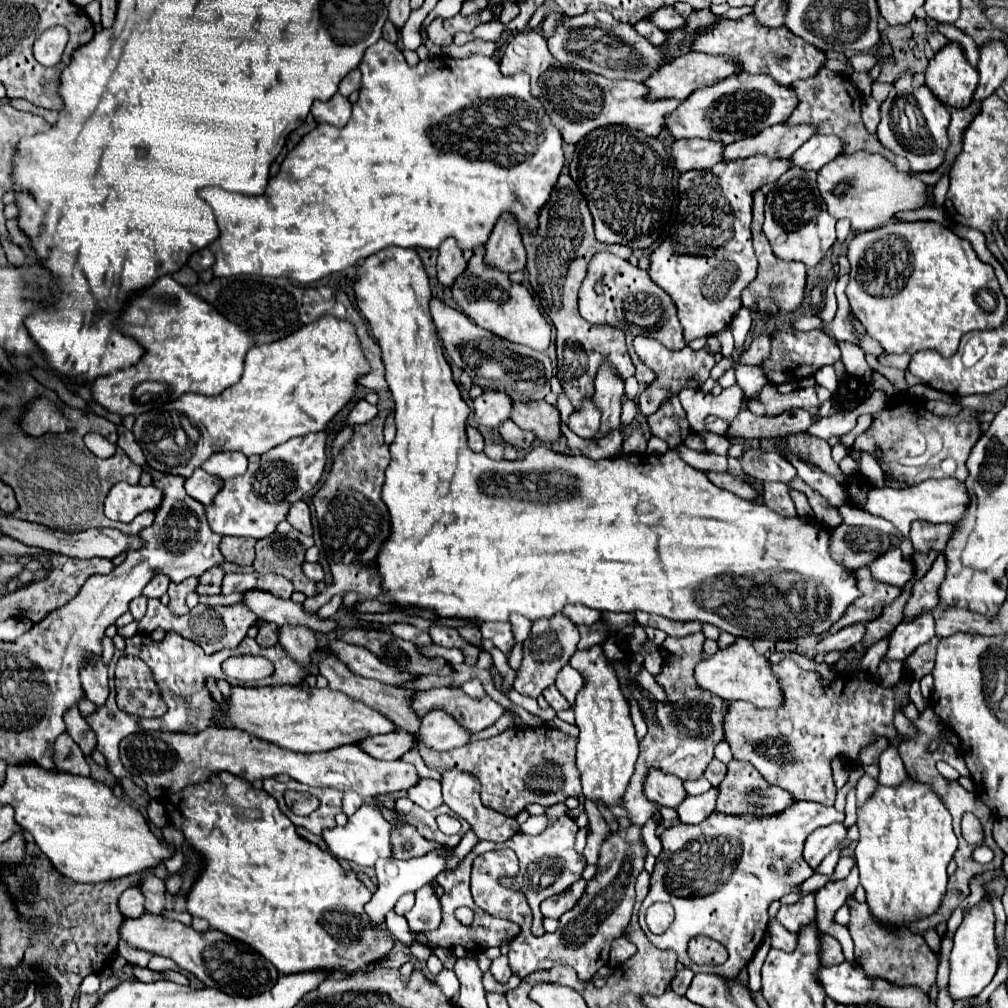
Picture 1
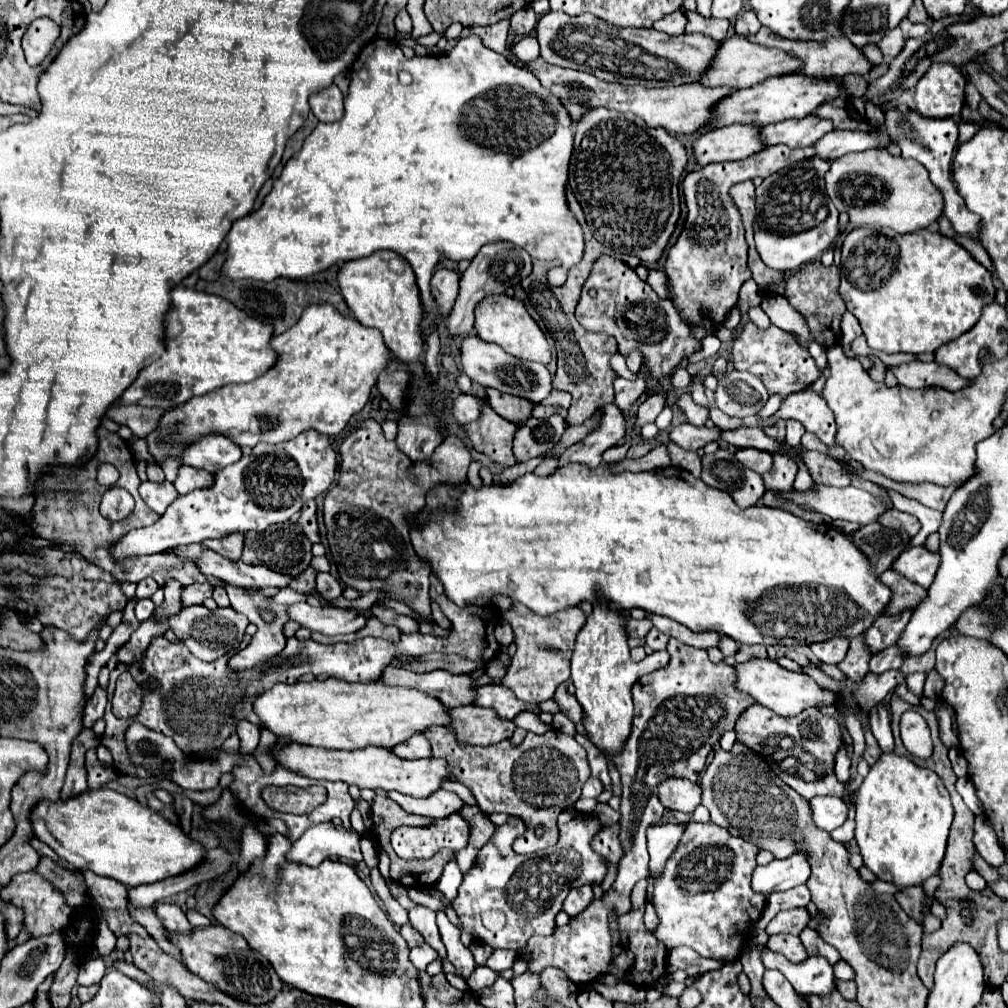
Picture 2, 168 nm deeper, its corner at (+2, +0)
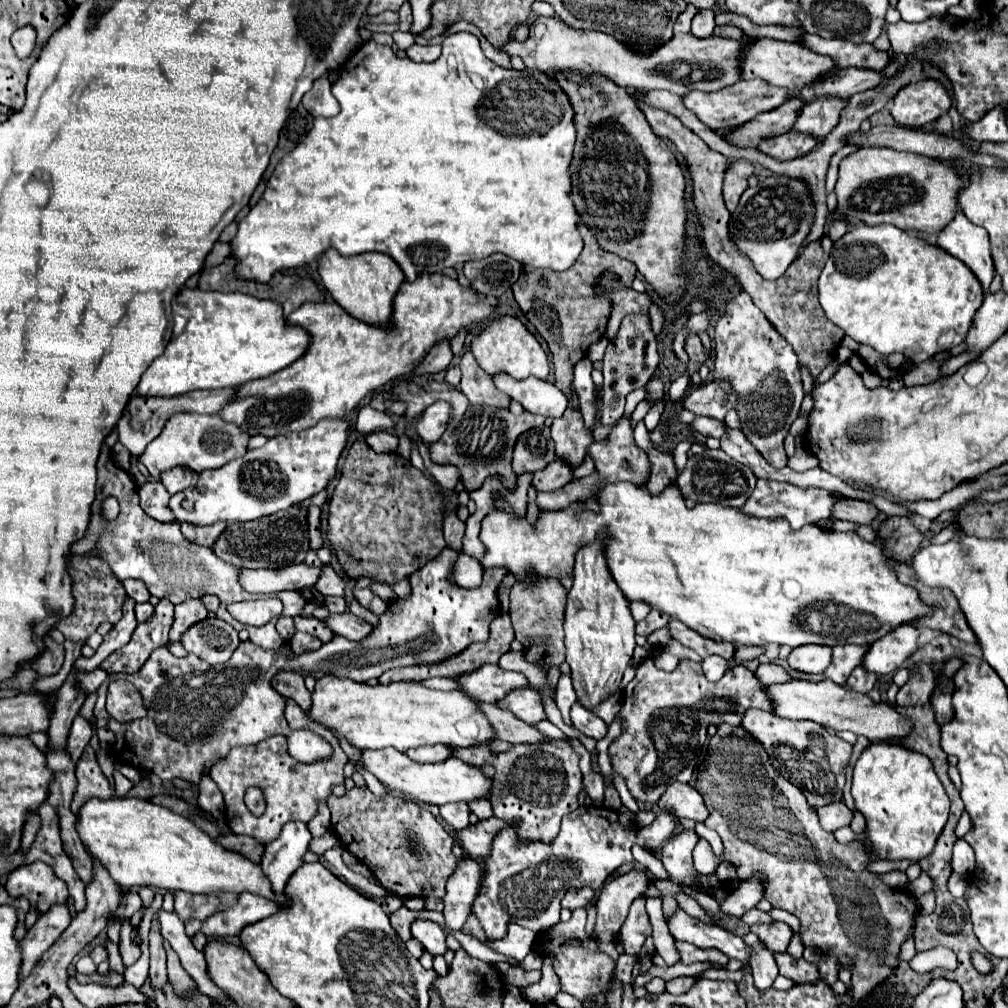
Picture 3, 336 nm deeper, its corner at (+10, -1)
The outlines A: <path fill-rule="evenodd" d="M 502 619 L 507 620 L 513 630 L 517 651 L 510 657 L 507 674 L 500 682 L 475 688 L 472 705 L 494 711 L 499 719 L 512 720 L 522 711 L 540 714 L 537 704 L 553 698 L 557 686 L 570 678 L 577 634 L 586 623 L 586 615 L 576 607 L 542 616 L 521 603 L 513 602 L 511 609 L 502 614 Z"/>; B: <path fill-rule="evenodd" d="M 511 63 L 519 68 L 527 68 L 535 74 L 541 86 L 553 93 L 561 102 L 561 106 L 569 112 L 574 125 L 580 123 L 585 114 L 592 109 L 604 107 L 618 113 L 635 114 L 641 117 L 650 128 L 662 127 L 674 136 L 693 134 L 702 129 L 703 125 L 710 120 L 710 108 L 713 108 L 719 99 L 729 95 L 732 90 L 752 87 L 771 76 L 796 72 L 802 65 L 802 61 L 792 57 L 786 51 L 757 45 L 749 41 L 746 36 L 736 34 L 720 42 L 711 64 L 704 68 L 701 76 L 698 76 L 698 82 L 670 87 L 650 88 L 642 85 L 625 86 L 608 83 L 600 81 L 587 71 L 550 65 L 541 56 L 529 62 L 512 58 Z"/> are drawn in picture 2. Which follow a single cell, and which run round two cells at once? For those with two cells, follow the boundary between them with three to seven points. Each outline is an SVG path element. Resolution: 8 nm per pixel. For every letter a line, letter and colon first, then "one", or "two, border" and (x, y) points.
A: two, border (499, 682), (504, 684), (520, 700), (536, 704)
B: two, border (697, 82), (704, 86), (723, 86), (730, 91)

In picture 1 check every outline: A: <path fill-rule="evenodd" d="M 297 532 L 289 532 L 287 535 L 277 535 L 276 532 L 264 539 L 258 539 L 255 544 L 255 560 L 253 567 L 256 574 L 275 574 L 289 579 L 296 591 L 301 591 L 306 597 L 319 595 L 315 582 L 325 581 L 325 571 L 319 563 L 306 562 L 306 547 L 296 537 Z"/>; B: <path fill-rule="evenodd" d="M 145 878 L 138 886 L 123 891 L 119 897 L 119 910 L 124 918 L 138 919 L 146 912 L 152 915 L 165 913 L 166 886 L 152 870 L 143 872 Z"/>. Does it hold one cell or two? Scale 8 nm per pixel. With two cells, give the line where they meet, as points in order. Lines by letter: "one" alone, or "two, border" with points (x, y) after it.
A: two, border (305, 561), (302, 564), (301, 570), (314, 582)
B: two, border (138, 886), (143, 895), (143, 906), (146, 911)

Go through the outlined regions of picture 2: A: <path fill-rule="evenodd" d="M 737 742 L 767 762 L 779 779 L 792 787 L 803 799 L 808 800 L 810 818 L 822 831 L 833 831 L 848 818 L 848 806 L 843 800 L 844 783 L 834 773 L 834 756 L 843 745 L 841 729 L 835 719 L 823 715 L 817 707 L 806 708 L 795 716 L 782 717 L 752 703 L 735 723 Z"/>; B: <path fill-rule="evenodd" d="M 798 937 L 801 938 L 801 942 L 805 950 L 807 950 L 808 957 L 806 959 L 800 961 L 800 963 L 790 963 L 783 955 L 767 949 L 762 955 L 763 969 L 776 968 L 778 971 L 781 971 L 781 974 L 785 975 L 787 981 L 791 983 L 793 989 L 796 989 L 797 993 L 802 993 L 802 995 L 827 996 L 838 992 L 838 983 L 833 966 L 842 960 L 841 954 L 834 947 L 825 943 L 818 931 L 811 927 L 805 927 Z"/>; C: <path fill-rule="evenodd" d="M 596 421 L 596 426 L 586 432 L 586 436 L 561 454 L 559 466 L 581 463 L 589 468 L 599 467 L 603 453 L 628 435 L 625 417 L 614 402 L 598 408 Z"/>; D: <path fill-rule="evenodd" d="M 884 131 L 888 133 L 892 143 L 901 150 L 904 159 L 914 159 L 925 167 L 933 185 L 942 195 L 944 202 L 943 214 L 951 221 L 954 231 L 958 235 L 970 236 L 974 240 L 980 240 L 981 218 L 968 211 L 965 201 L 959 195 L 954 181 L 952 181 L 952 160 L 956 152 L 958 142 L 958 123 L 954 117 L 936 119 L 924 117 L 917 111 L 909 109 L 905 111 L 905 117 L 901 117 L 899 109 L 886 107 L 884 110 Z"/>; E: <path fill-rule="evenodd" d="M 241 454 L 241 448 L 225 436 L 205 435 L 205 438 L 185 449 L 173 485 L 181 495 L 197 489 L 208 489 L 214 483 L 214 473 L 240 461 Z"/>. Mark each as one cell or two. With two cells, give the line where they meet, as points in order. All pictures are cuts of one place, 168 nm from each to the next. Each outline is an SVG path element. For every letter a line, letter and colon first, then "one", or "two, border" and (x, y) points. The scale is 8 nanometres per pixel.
A: two, border (841, 798), (834, 795), (815, 795), (808, 800)
B: two, border (808, 956), (821, 955), (832, 966)
C: one
D: one
E: two, border (182, 464), (201, 468), (213, 474)

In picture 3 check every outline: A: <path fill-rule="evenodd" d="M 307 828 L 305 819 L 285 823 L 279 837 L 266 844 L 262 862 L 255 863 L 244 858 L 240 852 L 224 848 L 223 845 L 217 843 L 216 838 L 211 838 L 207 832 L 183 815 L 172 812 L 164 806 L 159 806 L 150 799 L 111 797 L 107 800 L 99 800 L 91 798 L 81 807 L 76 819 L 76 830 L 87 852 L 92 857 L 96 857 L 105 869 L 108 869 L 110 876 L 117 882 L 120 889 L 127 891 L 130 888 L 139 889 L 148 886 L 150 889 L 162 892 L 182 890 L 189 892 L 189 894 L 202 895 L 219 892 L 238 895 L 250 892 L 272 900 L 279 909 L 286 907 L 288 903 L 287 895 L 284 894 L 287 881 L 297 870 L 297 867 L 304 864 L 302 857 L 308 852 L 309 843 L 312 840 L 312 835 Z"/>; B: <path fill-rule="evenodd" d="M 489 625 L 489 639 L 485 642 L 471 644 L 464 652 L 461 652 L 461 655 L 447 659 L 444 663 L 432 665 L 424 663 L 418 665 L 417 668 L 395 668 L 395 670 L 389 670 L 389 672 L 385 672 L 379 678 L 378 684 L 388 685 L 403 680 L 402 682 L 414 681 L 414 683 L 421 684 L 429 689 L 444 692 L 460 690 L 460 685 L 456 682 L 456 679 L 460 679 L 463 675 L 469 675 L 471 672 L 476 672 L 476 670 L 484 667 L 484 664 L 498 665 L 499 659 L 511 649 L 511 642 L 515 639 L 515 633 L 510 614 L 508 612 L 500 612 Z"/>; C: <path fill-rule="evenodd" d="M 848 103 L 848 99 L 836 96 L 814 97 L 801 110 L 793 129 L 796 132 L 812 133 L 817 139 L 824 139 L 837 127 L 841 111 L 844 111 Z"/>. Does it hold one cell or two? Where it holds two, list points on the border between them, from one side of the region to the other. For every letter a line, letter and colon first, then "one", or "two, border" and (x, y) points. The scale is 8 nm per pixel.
A: two, border (260, 863), (262, 872), (270, 881), (272, 889), (277, 894), (283, 893)
B: two, border (455, 680), (452, 677), (434, 675), (418, 683)
C: one

